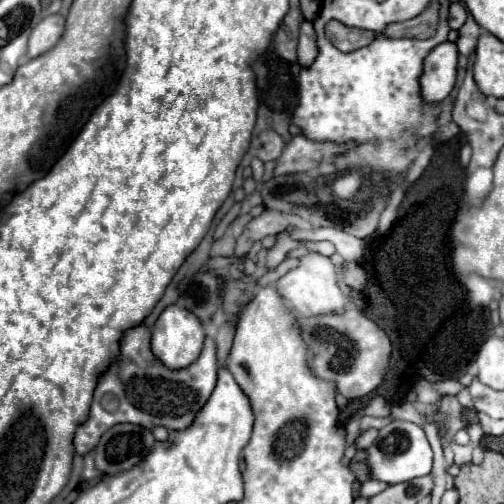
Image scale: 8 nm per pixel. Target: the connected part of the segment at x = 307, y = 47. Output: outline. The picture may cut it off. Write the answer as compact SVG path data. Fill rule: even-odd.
M302 21L300 25L300 41L298 41L298 63L308 69L314 59L318 57L318 43L316 43L316 33L312 23Z

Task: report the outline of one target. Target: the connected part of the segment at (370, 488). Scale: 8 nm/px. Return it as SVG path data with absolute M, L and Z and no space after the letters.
M368 479L368 481L364 481L362 487L360 487L360 497L372 497L372 495L384 491L386 487L388 487L388 485L384 485L384 483L376 483L374 479Z

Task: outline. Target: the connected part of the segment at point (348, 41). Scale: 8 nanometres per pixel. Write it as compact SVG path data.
M336 21L328 23L326 35L328 35L328 39L332 39L332 43L342 53L356 51L358 47L364 47L364 45L368 45L372 41L372 33L370 31L360 31L360 29L344 27L342 23L336 23Z

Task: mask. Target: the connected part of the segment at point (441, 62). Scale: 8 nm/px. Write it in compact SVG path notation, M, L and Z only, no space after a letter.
M440 43L424 59L424 69L420 75L420 97L424 103L440 103L448 97L456 83L456 63L458 49L454 43Z

